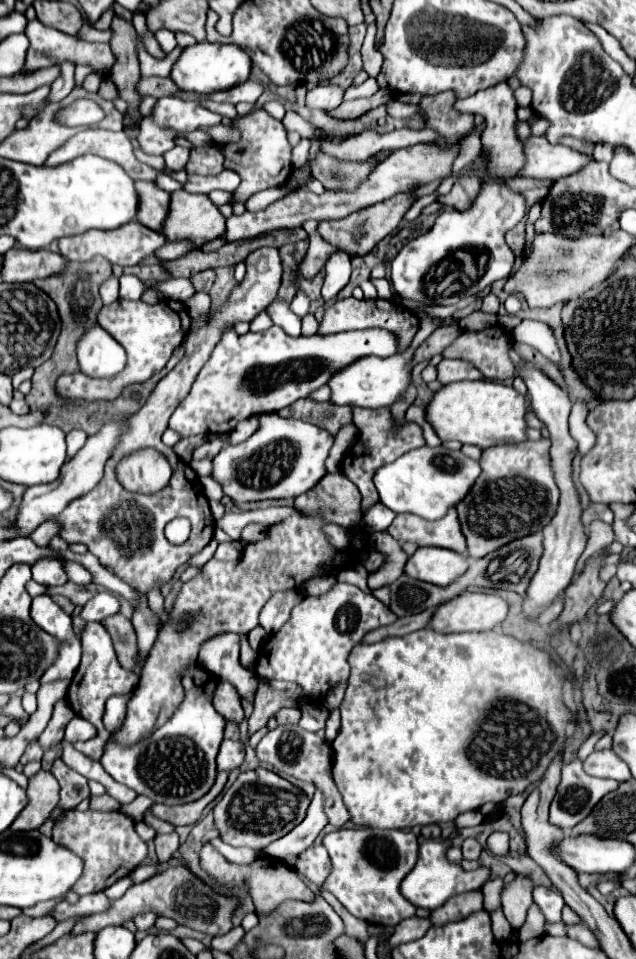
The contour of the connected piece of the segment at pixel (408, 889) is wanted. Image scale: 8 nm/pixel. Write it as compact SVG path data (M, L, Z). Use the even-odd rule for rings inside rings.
M424 840L420 844L420 858L400 886L402 894L414 906L420 906L420 908L426 908L426 910L436 910L438 906L442 906L452 896L458 896L462 892L482 890L482 886L490 880L490 874L492 874L490 868L480 866L476 870L464 870L460 864L450 862L448 856L446 856L450 846L452 846L450 840Z

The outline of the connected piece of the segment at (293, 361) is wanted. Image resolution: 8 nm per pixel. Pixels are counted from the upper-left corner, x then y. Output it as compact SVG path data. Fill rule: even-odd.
M272 326L266 332L248 332L238 336L234 328L226 328L216 344L210 360L202 366L200 374L196 376L190 394L178 404L170 418L170 428L178 432L182 438L188 436L208 436L208 434L224 434L232 432L236 424L252 414L268 414L278 412L280 408L290 406L292 402L310 396L320 386L328 384L328 380L354 364L364 356L380 356L388 358L398 354L398 336L384 328L366 328L366 330L350 330L338 334L314 334L314 336L288 336L280 326Z

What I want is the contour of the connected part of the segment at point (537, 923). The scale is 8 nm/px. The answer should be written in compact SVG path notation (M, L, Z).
M533 903L527 912L526 922L518 931L518 940L525 942L531 938L539 937L545 933L545 918L538 906Z

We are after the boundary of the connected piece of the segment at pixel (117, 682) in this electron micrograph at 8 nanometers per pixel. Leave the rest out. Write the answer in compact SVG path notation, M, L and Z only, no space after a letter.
M86 622L80 638L82 638L82 662L80 662L80 666L78 666L72 682L70 682L70 688L68 688L68 694L66 694L66 702L74 710L76 716L82 716L90 724L94 724L96 730L98 730L98 734L92 740L78 742L74 746L82 754L86 754L86 756L90 756L94 760L100 760L102 752L104 752L104 744L110 738L110 732L102 724L104 704L106 704L106 700L110 696L132 692L134 686L138 684L138 676L134 672L128 672L128 670L124 670L120 666L120 662L116 658L116 652L112 648L112 638L110 638L108 630L100 622Z

